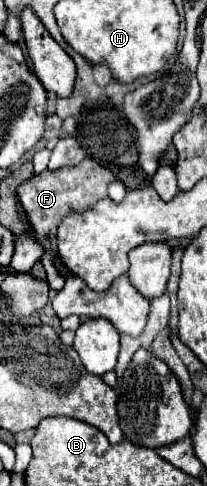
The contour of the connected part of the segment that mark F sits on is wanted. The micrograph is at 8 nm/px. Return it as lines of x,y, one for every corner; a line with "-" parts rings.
87,157
75,167
61,167
57,171
43,171
39,175
33,175
31,179
23,181
17,187
17,195
19,195
19,201
25,209
25,213
27,213
29,223
31,223
37,239
41,239
41,245
49,251
47,259
51,259
51,255
53,255
53,247
51,247
49,237
55,235
57,225
71,211
87,211
97,203
97,199
105,199
107,187
113,181
115,181
115,175
111,169
107,169

